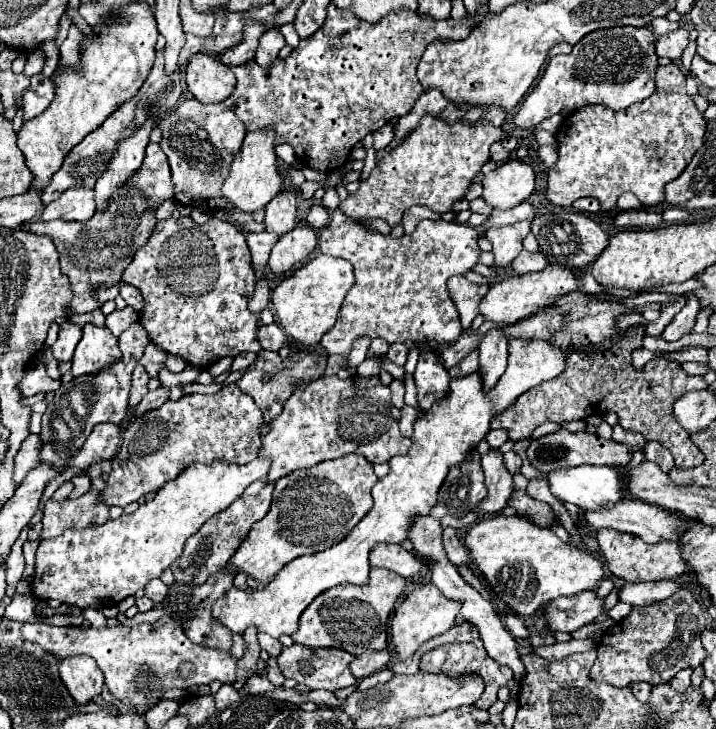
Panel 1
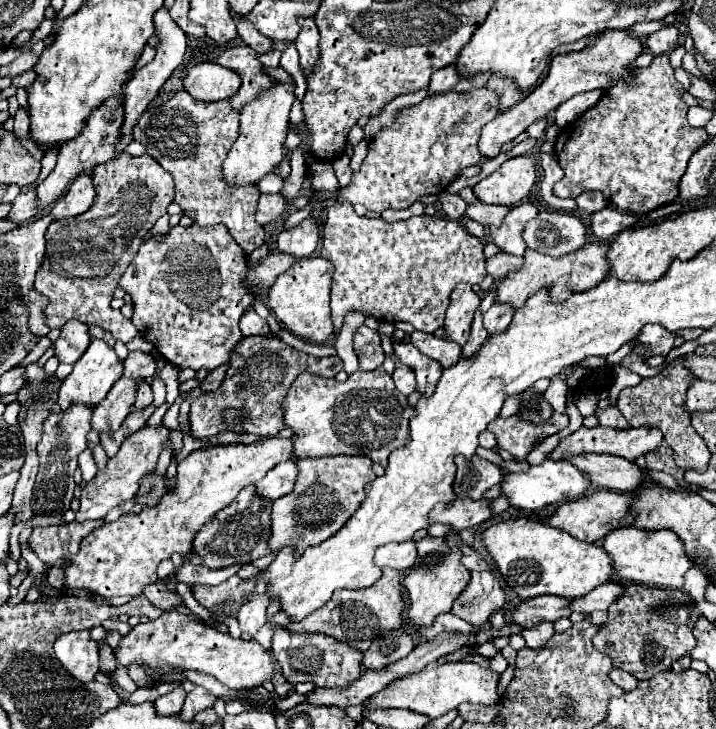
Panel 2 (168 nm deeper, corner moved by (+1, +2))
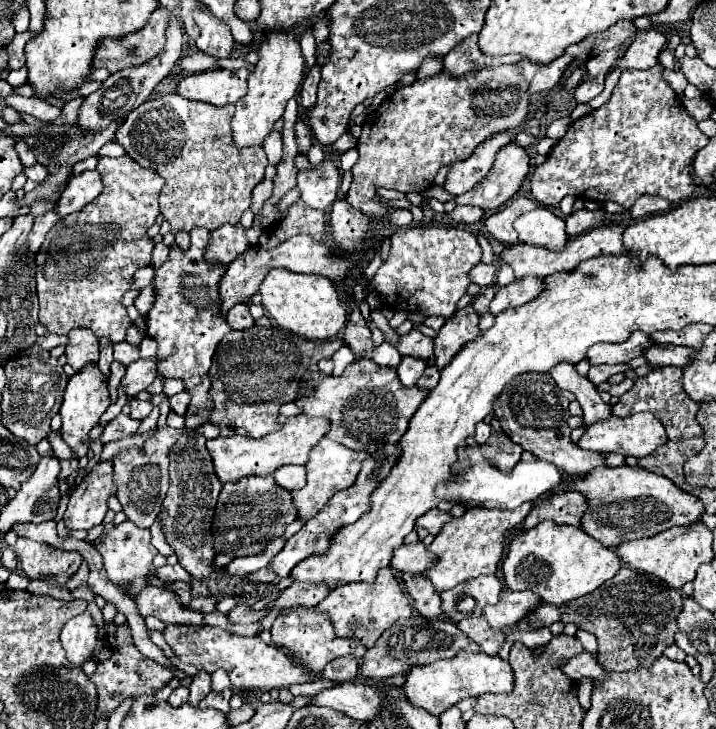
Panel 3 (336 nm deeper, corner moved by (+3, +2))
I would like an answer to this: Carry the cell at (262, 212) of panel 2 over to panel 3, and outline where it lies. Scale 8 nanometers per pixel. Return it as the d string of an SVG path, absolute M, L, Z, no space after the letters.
M262 180L254 188L254 192L252 192L252 206L250 206L250 210L254 214L260 214L262 208L264 208L264 204L270 200L270 194L272 194L272 180Z

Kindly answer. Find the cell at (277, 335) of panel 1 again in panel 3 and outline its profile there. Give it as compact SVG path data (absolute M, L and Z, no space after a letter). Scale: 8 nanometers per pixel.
M236 304L228 314L226 314L228 324L232 326L232 330L248 330L250 326L254 326L254 318L248 310L248 304Z

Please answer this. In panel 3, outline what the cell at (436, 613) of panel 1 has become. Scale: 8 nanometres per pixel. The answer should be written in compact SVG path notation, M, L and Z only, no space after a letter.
M526 506L518 510L482 510L482 508L472 508L464 516L454 518L444 526L444 530L434 538L434 542L428 546L432 554L438 554L434 566L430 570L424 570L420 576L426 576L438 594L444 590L454 588L456 584L470 580L480 574L494 574L496 566L502 558L504 550L504 540L508 540L510 532L526 518Z

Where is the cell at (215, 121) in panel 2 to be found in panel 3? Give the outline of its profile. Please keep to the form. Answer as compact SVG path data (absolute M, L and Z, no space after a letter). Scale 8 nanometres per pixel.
M168 94L168 96L162 96L162 98L156 98L156 100L146 100L144 104L140 104L136 110L132 110L124 124L118 128L118 136L116 136L116 142L120 142L124 148L126 148L126 154L132 156L140 166L144 168L154 168L162 178L166 178L166 186L160 194L160 212L164 214L164 218L172 224L172 232L178 232L178 230L192 230L194 226L206 226L208 230L216 230L224 224L238 224L240 222L240 216L250 208L250 198L252 198L252 190L254 186L263 180L265 168L268 164L267 156L262 146L250 147L248 150L238 150L232 142L232 130L230 130L230 118L234 116L234 104L230 106L210 106L210 104L204 104L204 102L194 102L194 100L186 100L182 98L180 94Z

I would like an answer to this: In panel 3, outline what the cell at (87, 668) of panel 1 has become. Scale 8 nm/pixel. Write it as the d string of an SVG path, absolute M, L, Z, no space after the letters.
M88 612L68 620L60 632L60 642L66 650L66 658L72 666L80 668L92 658L96 648L96 624Z

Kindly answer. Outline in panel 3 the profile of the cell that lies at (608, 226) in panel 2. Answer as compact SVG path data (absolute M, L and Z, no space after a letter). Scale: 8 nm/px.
M580 210L580 212L574 212L570 216L566 216L566 232L570 236L578 236L578 234L584 234L600 224L604 224L604 210Z

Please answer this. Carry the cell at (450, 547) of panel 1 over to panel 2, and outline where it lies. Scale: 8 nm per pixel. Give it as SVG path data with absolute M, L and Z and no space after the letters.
M464 550L464 566L470 570L472 578L464 588L464 594L460 594L452 604L452 614L466 620L474 628L480 628L488 622L492 612L504 606L506 594L496 576L490 574L492 568L478 552Z

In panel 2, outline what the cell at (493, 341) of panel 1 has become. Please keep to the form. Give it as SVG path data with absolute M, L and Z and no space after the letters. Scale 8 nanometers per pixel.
M496 302L486 314L484 314L484 328L488 334L494 334L498 330L506 330L510 320L514 316L514 308L510 304L500 304Z

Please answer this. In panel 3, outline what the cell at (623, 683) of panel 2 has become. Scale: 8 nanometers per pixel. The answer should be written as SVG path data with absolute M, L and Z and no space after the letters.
M578 654L566 662L564 674L572 680L580 678L592 678L592 680L602 680L608 678L608 672L604 666L598 666L598 660L590 654Z

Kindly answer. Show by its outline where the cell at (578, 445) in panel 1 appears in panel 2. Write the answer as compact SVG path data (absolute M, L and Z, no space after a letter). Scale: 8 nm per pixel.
M640 426L640 428L626 428L626 430L618 430L618 428L580 428L574 434L570 434L568 438L564 438L558 448L550 454L550 458L554 460L562 460L566 456L576 456L576 454L588 454L588 452L596 452L596 454L614 454L614 456L622 456L630 462L634 462L638 456L644 456L648 452L652 452L658 444L662 442L662 432L658 428L648 428L648 426Z

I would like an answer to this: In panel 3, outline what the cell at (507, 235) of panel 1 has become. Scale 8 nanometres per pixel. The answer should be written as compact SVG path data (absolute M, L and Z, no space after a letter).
M518 196L518 198L512 198L510 202L506 202L506 206L502 206L500 210L496 210L494 214L490 214L484 224L486 224L486 230L490 232L492 238L496 238L498 242L506 244L506 246L514 246L518 244L518 236L516 236L516 230L514 230L514 220L530 210L538 208L538 202L534 200L528 200L524 196Z

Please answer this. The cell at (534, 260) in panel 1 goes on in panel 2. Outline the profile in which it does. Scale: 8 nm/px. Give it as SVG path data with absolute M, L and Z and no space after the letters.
M500 252L492 258L486 260L486 272L496 280L500 282L502 278L506 278L512 270L518 270L522 266L522 258L520 256L512 256L512 254L506 254L506 252Z

